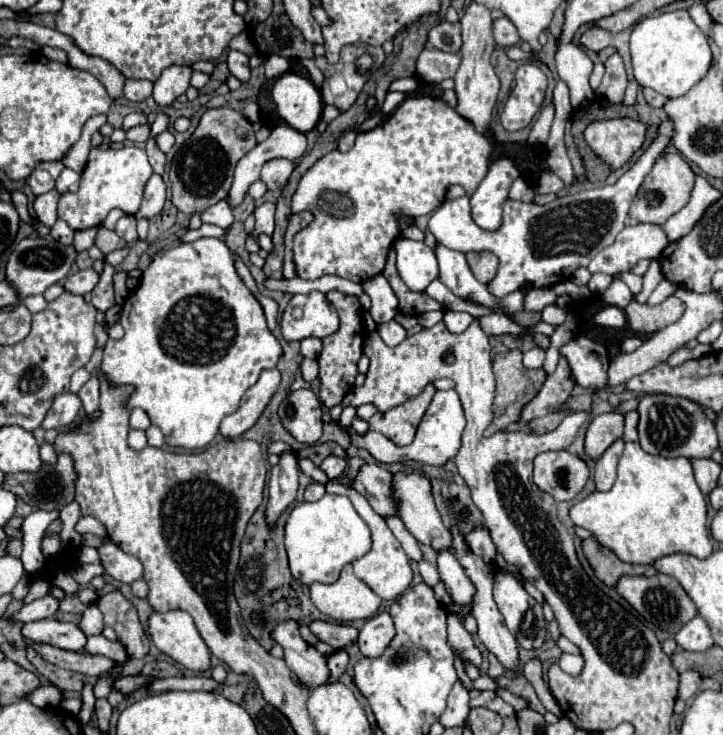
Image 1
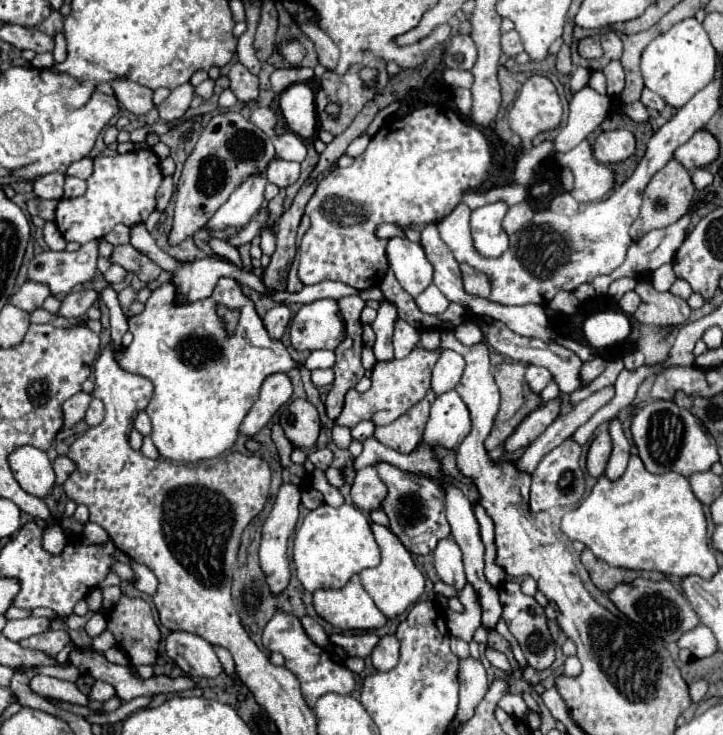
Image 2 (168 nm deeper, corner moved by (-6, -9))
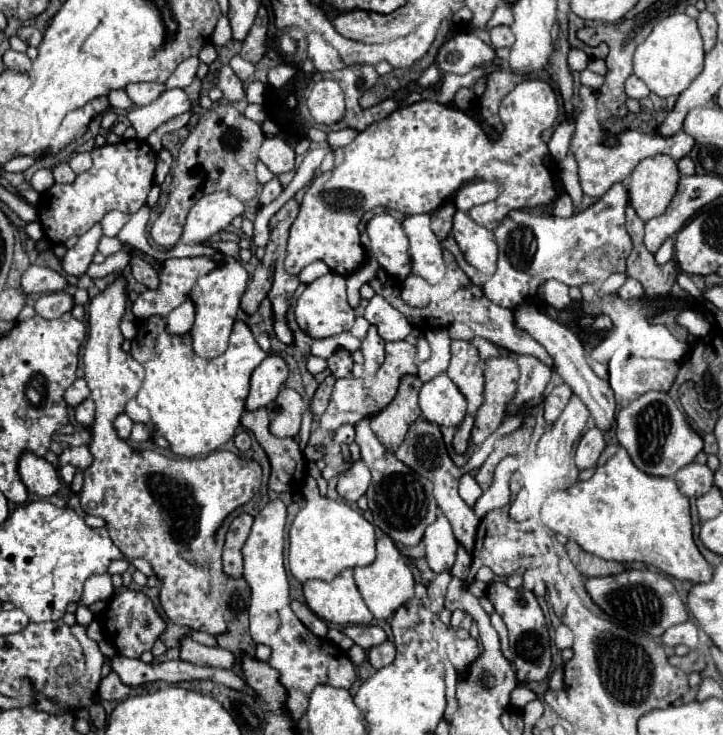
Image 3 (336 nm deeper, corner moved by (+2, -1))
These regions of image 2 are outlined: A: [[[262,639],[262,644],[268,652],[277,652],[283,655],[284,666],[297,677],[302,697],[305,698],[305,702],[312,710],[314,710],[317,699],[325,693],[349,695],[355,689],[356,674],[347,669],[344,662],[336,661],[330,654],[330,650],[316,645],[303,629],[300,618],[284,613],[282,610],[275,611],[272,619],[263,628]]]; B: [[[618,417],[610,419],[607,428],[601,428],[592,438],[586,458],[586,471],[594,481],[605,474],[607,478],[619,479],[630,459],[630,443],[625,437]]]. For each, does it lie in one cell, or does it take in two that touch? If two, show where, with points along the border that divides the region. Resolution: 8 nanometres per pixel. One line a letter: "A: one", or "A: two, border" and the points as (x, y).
A: one
B: two, border (606, 428), (610, 436), (611, 451), (604, 468), (604, 473)

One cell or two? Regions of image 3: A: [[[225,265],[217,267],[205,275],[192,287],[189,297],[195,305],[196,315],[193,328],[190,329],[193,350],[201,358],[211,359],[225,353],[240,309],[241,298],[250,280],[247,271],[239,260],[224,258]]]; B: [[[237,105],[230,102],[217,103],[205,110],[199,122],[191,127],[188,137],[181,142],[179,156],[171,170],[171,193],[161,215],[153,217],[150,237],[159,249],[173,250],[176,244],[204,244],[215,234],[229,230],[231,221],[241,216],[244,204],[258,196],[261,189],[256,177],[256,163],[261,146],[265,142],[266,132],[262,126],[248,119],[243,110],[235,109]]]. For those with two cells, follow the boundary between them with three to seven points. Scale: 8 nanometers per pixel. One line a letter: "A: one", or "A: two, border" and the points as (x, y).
A: one
B: two, border (244, 203), (233, 193), (226, 190), (217, 190), (205, 194), (188, 211), (179, 242)

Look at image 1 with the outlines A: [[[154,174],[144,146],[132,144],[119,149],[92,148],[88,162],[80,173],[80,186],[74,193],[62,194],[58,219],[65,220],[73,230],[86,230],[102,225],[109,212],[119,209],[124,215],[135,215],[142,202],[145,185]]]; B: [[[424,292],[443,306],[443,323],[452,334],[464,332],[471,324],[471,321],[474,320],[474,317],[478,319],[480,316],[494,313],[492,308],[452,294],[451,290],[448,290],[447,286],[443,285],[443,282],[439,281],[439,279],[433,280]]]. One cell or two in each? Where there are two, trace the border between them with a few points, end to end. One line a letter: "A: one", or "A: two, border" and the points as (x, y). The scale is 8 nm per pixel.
A: one
B: two, border (444, 310), (464, 311), (474, 316)

